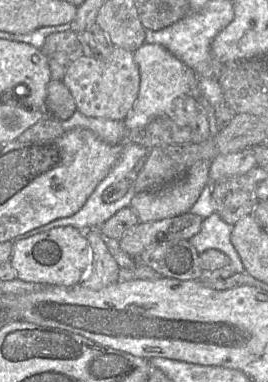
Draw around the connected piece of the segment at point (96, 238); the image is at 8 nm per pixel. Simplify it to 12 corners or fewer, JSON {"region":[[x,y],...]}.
{"region":[[89,229],[91,269],[82,285],[101,290],[119,280],[120,267],[99,229]]}

